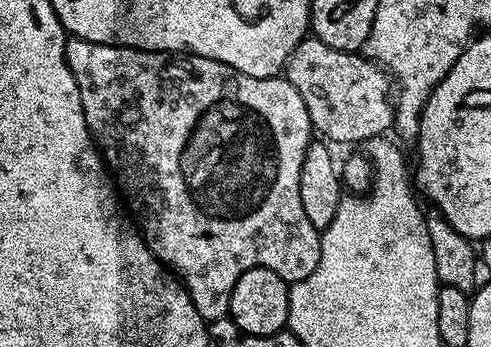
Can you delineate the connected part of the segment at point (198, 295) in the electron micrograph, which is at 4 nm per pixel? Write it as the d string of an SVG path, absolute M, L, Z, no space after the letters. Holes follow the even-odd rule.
M76 38L65 41L65 61L79 86L79 98L83 102L83 114L89 132L98 149L103 153L108 171L127 208L129 203L128 211L132 213L135 220L137 215L136 223L145 238L145 245L162 261L173 260L172 267L183 277L185 289L189 291L195 310L199 310L203 319L212 322L228 317L235 282L248 268L270 268L286 282L296 282L307 279L315 270L315 266L319 266L321 232L315 226L311 226L311 221L307 218L307 210L303 210L301 197L303 158L314 139L315 129L299 90L295 90L295 86L288 78L282 78L280 75L255 78L251 74L243 74L223 62L206 56L145 52L141 48L123 48L119 44L96 44ZM184 240L186 240L186 252L177 248L177 244L183 243Z

